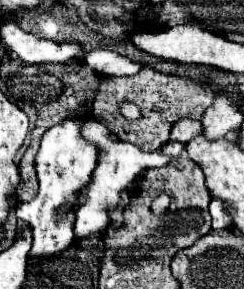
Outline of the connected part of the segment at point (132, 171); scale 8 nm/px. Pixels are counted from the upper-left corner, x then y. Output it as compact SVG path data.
M90 121L88 125L84 125L82 135L88 141L92 141L92 143L98 145L100 157L98 157L98 163L96 163L96 169L94 169L94 177L90 181L90 189L86 189L88 201L76 209L76 223L74 223L74 235L76 235L76 239L80 239L80 237L92 237L92 235L102 235L104 233L106 225L110 223L110 219L108 219L110 211L118 205L118 199L122 195L120 191L124 191L132 183L132 179L138 177L140 171L163 167L170 163L173 158L177 159L180 157L167 156L159 151L142 151L140 147L136 147L132 143L124 143L118 137L114 137L98 121Z

